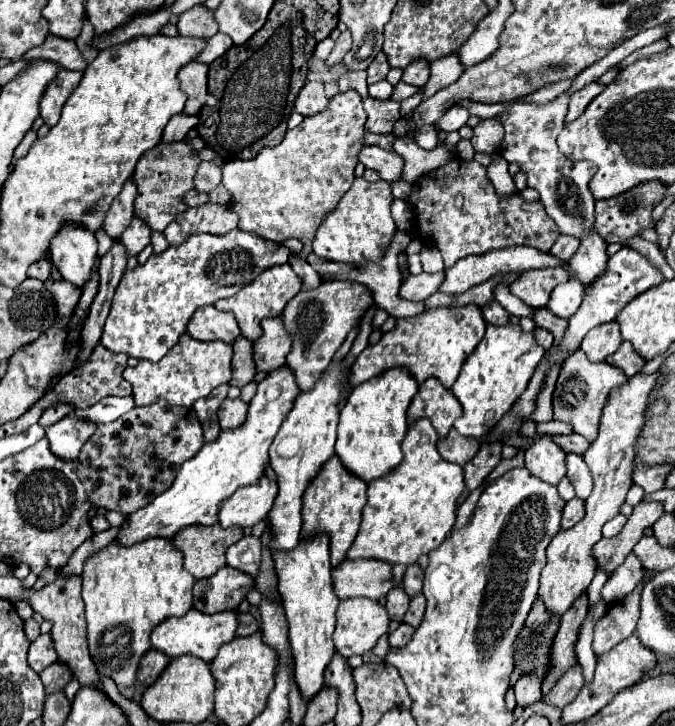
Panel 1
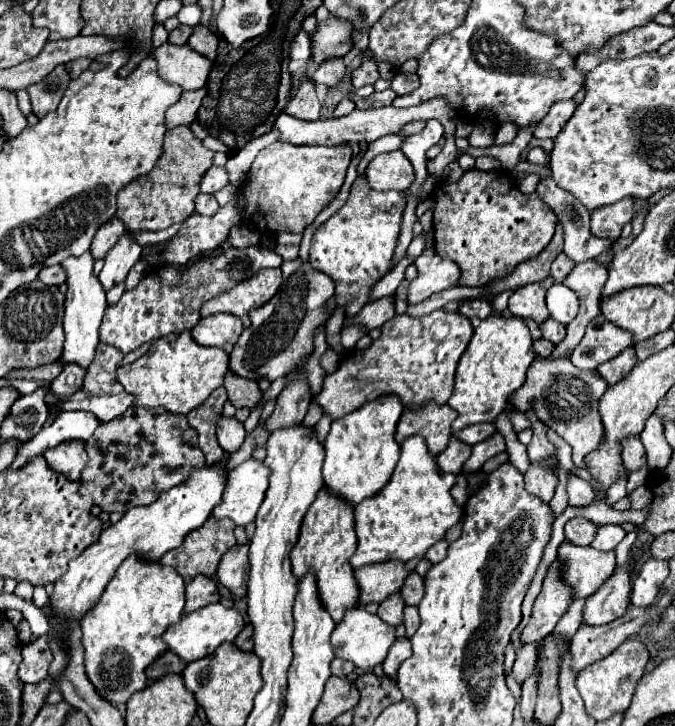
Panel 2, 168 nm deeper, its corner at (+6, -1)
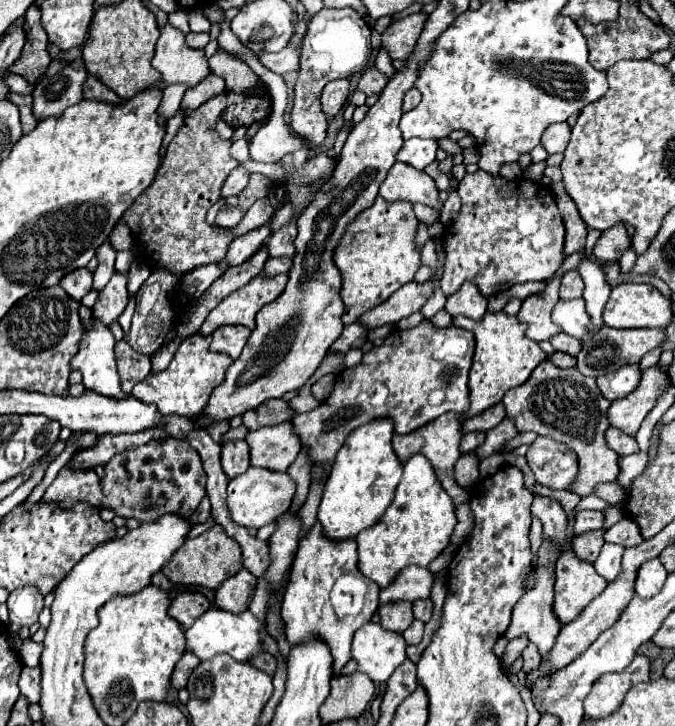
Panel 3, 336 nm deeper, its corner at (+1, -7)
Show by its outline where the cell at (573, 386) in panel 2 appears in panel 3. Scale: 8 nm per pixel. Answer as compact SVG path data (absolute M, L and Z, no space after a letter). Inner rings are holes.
M543 361L531 373L527 383L505 393L503 405L507 409L507 417L515 423L519 433L533 431L537 435L551 437L577 453L579 479L573 491L579 497L591 495L597 483L615 481L619 473L619 455L613 453L605 443L605 431L609 429L607 407L611 401L601 395L593 377L581 375L575 367L559 369L553 363Z

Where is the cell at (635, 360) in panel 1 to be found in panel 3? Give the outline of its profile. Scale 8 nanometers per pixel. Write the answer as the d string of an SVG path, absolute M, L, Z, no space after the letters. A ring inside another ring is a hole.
M625 365L613 373L601 375L597 379L597 387L601 389L605 399L615 401L615 399L623 399L631 391L635 391L639 385L639 379L641 379L639 365Z

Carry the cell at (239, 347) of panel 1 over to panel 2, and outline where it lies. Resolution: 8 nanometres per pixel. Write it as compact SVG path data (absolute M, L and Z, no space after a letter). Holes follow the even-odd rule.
M232 371L226 373L226 379L224 379L224 387L228 391L228 401L240 409L240 407L248 407L248 409L254 409L260 405L262 401L262 391L258 387L256 381L246 381L244 377L234 377Z

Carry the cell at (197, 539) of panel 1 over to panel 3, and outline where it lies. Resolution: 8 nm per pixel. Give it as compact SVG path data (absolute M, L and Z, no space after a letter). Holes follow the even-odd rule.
M213 525L195 539L187 539L181 549L175 551L171 561L161 569L173 583L193 583L207 589L217 589L227 577L235 575L243 567L239 543L225 533L221 525Z

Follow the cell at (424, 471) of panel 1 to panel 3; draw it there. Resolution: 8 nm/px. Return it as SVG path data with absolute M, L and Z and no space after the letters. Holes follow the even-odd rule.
M417 453L405 463L403 479L397 485L395 499L385 515L355 537L359 545L359 571L379 587L387 587L403 567L427 567L449 545L455 525L457 517L453 501L433 475L433 467L425 455Z

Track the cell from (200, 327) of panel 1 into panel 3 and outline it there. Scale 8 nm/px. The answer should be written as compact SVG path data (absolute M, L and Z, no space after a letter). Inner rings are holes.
M223 325L223 327L217 327L211 333L209 349L217 351L217 353L225 353L231 359L237 359L241 355L243 347L245 347L245 341L247 341L249 333L251 333L251 329L241 327L241 325Z

